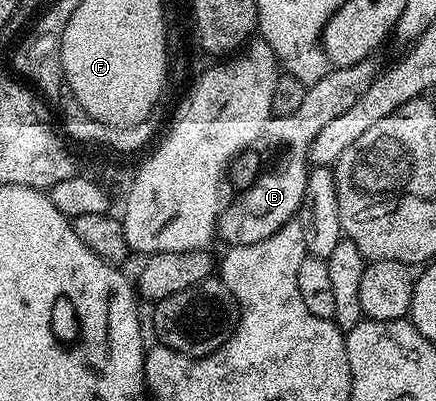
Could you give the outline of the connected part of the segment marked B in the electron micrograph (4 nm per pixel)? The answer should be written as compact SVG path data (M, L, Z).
M368 57L348 67L336 67L328 70L327 75L321 77L321 81L308 86L305 101L301 105L301 109L297 109L297 113L277 115L270 120L271 160L268 161L267 168L232 203L230 200L220 212L217 235L220 240L224 239L224 244L236 247L237 245L253 245L257 241L265 241L265 237L273 237L273 233L277 233L277 229L292 222L300 214L305 197L305 185L309 174L309 156L313 141L321 133L321 129L325 129L325 125L329 125L329 121L334 121L340 113L345 113L345 109L349 109L353 105L353 101L357 101L357 97L361 97L361 93L365 93L365 89L369 89L369 85L375 80L377 74L373 60L374 58Z

